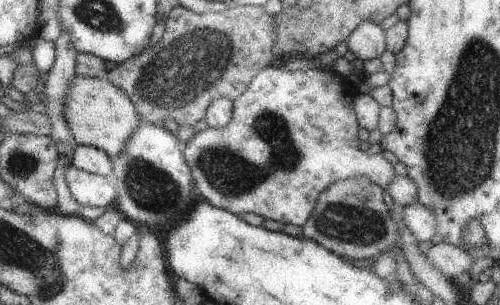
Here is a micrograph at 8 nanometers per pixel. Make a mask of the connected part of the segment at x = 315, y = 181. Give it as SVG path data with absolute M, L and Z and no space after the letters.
M267 66L261 73L251 81L247 89L234 101L232 118L224 128L207 128L199 132L186 146L186 156L191 164L196 179L196 186L199 189L199 195L205 197L213 205L223 208L232 214L256 213L265 220L273 219L283 224L292 223L293 225L303 225L314 210L317 198L326 190L335 180L349 179L353 176L366 175L376 184L379 184L384 190L398 176L395 174L394 165L388 162L379 153L369 154L359 149L358 131L361 128L358 124L356 113L353 109L353 98L359 93L357 87L347 79L347 77L338 74L332 68L312 67L304 70L286 70L285 68L275 68Z

